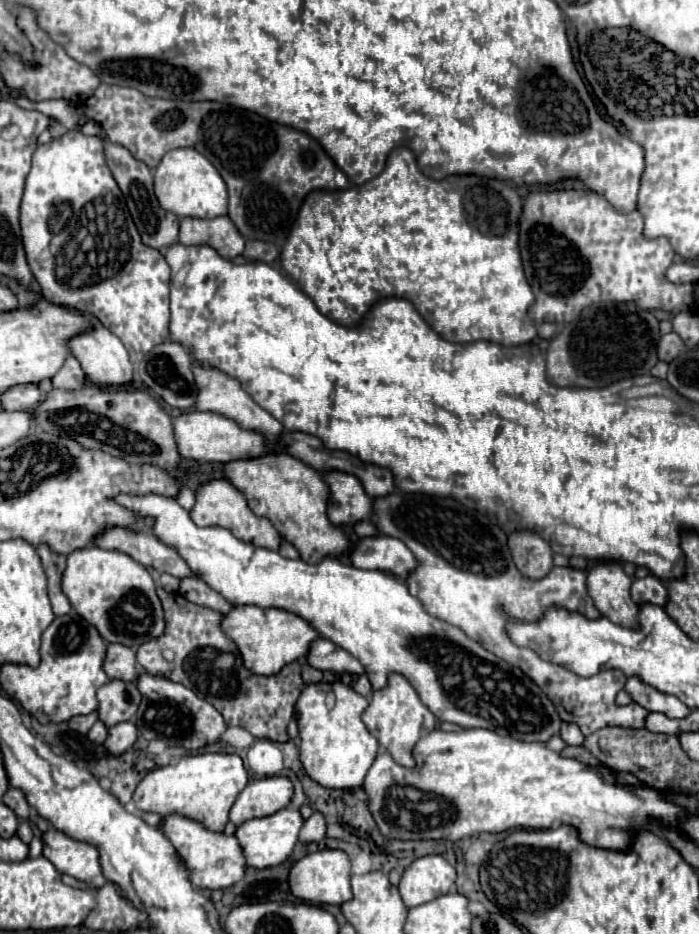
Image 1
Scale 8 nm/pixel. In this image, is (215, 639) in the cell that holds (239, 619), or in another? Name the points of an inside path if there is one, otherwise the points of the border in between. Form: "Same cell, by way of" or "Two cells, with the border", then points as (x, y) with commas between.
Two cells, with the border (222, 615), (222, 620), (219, 624), (222, 631), (237, 645), (245, 668), (258, 675)

